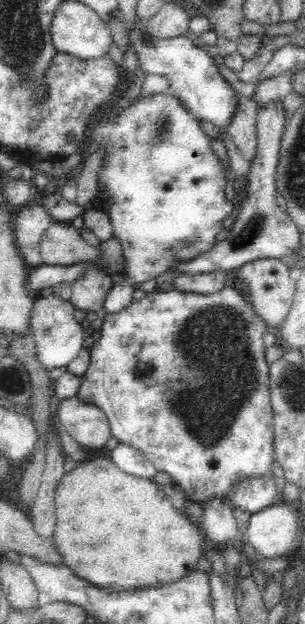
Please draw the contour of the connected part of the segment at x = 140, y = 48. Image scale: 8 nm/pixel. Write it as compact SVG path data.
M136 19L135 26L129 33L129 42L136 56L139 58L139 66L145 74L160 74L170 81L170 91L178 97L187 109L195 115L198 121L203 120L209 122L220 130L227 128L228 122L232 120L236 110L236 95L232 86L222 77L218 71L218 65L215 59L210 56L210 53L205 49L204 45L194 45L192 39L188 39L184 35L178 35L170 40L163 38L152 38L150 40L141 32L142 22Z

